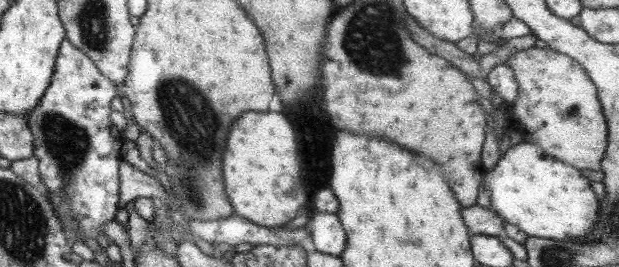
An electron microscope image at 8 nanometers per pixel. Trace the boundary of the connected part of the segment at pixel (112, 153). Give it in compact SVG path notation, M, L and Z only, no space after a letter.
M65 38L60 43L58 47L57 57L55 60L55 64L53 66L52 76L50 76L50 80L48 80L48 86L46 86L44 90L44 94L40 96L40 102L36 104L36 108L28 112L25 122L27 123L28 128L30 129L30 134L32 135L32 146L34 147L33 155L38 159L38 176L40 180L42 180L42 184L44 184L46 188L46 193L48 194L48 200L50 200L51 207L53 208L53 212L56 214L59 222L61 223L61 228L63 234L71 234L77 237L77 240L81 240L85 242L81 237L96 237L100 236L100 232L102 232L102 224L104 222L108 222L108 220L112 220L114 218L114 214L116 214L116 210L118 207L118 186L119 186L119 176L118 176L118 165L120 161L120 145L122 142L110 135L110 125L111 122L109 120L108 114L110 114L110 100L114 98L117 94L117 90L115 84L112 81L106 79L106 77L102 76L94 63L80 50L74 48L70 42L68 42Z

